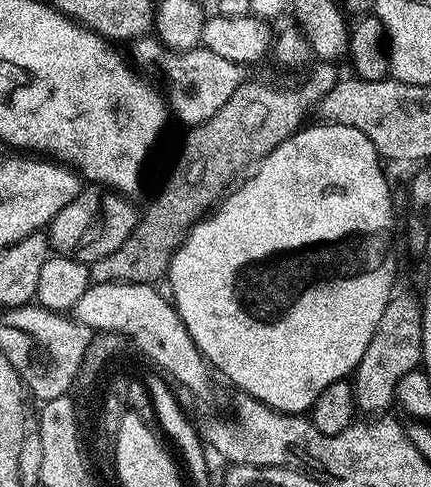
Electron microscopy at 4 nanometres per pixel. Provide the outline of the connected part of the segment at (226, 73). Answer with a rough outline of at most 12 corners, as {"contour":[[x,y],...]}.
{"contour":[[135,38],[130,61],[159,73],[170,113],[209,120],[245,80],[202,44],[174,50]]}

